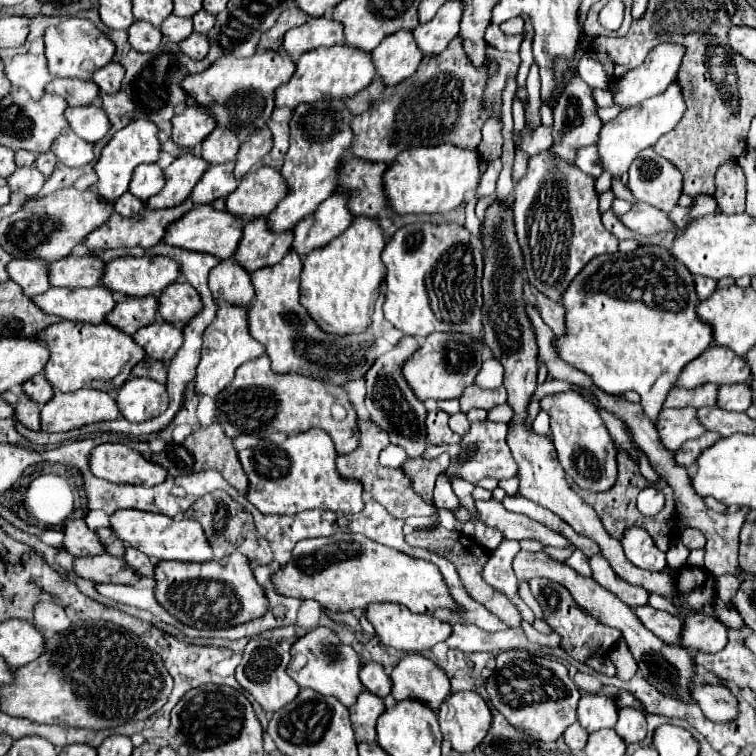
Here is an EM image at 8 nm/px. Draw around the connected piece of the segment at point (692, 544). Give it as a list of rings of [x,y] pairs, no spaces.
[[[685,529],[683,531],[683,545],[687,549],[703,549],[705,537],[699,533],[699,529]]]

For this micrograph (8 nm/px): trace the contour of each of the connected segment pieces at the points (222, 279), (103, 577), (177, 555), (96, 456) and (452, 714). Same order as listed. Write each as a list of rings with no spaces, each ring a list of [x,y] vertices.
[[[219,261],[219,265],[209,273],[209,287],[215,301],[249,307],[253,301],[253,283],[249,281],[249,277],[251,273],[245,273],[245,269],[237,265],[237,261]]]
[[[109,553],[97,557],[81,557],[73,561],[73,573],[89,579],[93,583],[125,583],[133,585],[137,581],[137,573],[125,565],[123,557],[113,557]]]
[[[121,509],[111,515],[111,529],[117,533],[125,545],[137,547],[141,553],[157,559],[157,561],[211,561],[213,549],[209,541],[205,541],[205,531],[199,521],[193,519],[169,519],[159,513],[145,513],[137,509]]]
[[[101,443],[91,451],[89,459],[95,477],[113,483],[131,483],[153,487],[165,481],[167,473],[161,465],[147,461],[135,449],[123,443]]]
[[[475,691],[449,695],[439,707],[437,717],[443,739],[451,741],[459,753],[471,753],[483,741],[491,725],[491,711]]]

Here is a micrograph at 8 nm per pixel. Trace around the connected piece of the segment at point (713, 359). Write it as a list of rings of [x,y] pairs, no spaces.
[[[709,345],[709,349],[685,365],[681,377],[677,379],[677,387],[697,387],[703,383],[715,385],[731,385],[743,383],[751,377],[749,365],[745,357],[737,357],[729,353],[729,349],[719,345]]]

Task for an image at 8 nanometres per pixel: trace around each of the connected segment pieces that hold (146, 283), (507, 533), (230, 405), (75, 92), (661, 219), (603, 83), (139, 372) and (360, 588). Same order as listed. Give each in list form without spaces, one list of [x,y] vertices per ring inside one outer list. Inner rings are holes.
[[[119,257],[105,267],[103,283],[111,291],[119,291],[131,297],[145,297],[145,295],[161,295],[167,285],[181,277],[181,265],[173,261],[173,257]]]
[[[477,501],[477,509],[479,509],[479,515],[481,515],[481,521],[489,527],[495,527],[503,533],[505,539],[533,539],[533,541],[539,541],[543,543],[545,547],[569,547],[569,539],[565,539],[563,535],[551,531],[549,527],[529,519],[527,515],[521,515],[521,513],[513,513],[513,511],[507,511],[503,507],[501,501]]]
[[[265,355],[241,365],[235,379],[217,395],[217,421],[229,437],[251,433],[263,439],[269,431],[293,435],[319,427],[331,435],[339,455],[351,453],[359,445],[357,413],[343,387],[297,373],[277,375],[271,371],[269,357]],[[335,405],[341,405],[343,409],[333,409]]]
[[[53,79],[47,85],[47,93],[53,95],[61,95],[69,107],[81,107],[81,105],[91,105],[97,95],[99,89],[93,81],[81,81],[81,79]]]
[[[645,203],[633,205],[633,209],[619,219],[631,231],[643,237],[651,237],[653,233],[669,233],[669,237],[677,237],[677,233],[681,233],[681,229],[673,229],[673,221],[669,213],[661,213],[661,209],[653,209],[651,205]]]
[[[583,55],[579,61],[579,75],[591,89],[607,89],[609,77],[605,77],[605,69],[599,61],[593,61],[593,57]]]
[[[145,357],[143,361],[139,361],[133,367],[131,377],[149,377],[149,379],[155,379],[157,383],[165,385],[167,383],[167,367],[163,361],[157,361],[153,357]]]
[[[335,533],[333,537],[317,537],[299,541],[291,561],[273,575],[277,593],[297,599],[315,599],[331,611],[365,609],[369,603],[393,601],[409,607],[413,613],[433,613],[435,609],[457,611],[441,571],[417,557],[409,557],[391,547],[353,533]]]

